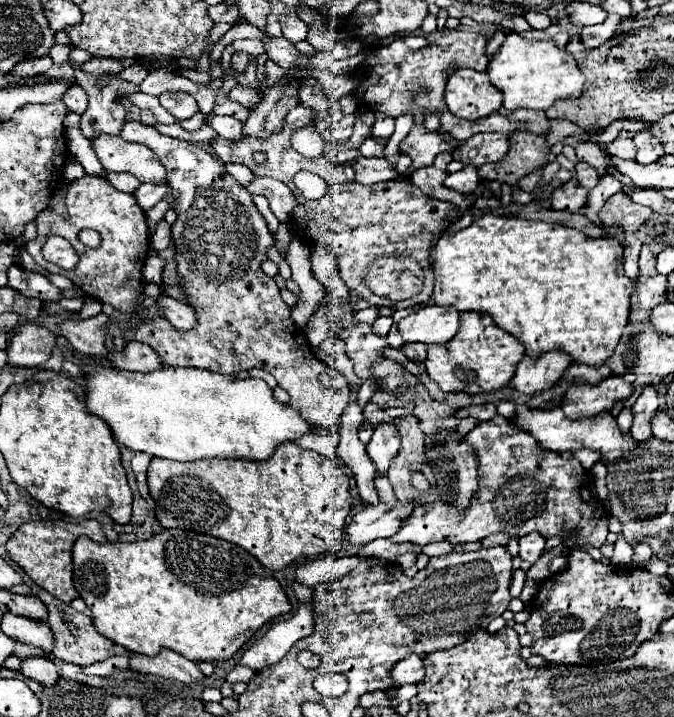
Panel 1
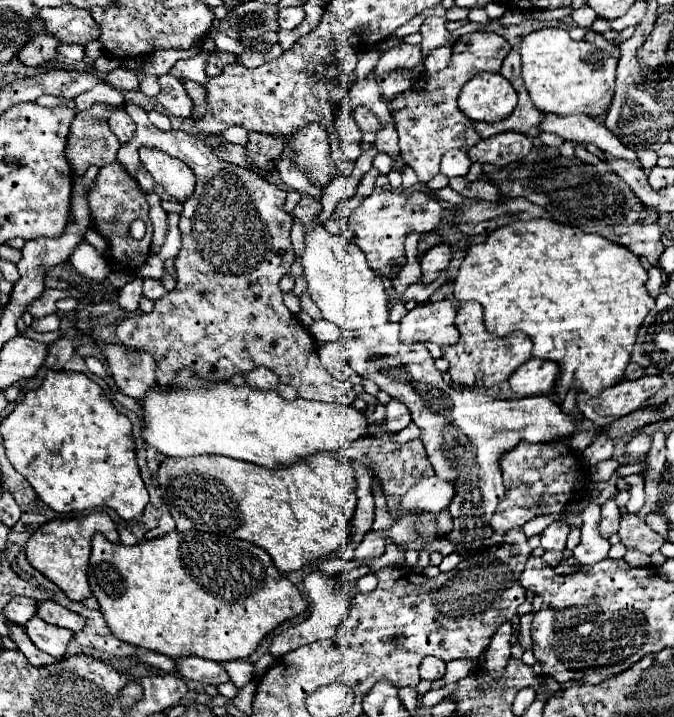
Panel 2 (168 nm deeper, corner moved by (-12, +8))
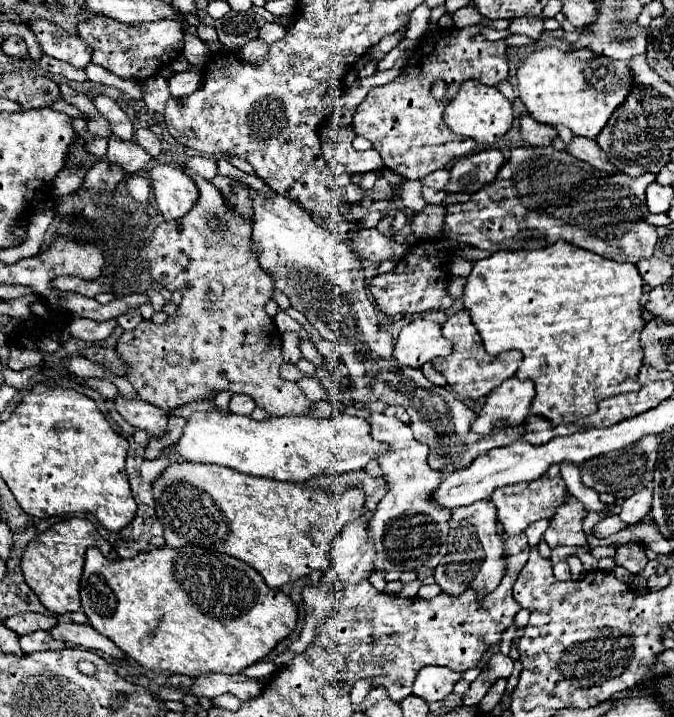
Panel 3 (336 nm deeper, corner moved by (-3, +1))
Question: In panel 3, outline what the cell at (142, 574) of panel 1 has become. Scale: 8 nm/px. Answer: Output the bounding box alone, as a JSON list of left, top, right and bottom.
[81,546,297,676]

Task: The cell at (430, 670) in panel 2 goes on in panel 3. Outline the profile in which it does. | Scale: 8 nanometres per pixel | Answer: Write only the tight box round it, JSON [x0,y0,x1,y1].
[413,666,461,700]

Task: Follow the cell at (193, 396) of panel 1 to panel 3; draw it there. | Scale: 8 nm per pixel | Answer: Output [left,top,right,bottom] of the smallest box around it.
[171,412,387,482]

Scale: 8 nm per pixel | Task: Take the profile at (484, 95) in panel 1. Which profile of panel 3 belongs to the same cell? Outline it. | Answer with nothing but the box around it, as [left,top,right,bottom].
[443,80,513,144]

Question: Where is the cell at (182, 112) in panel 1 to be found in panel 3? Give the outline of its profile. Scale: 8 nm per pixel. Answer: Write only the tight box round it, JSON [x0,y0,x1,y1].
[141,74,171,114]

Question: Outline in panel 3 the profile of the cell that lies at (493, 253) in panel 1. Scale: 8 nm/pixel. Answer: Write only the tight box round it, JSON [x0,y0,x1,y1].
[463,240,645,426]

